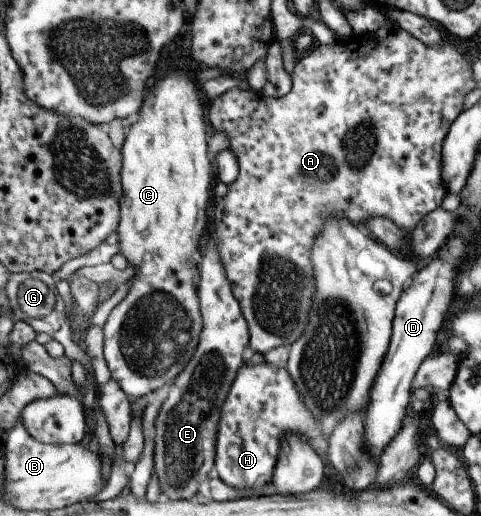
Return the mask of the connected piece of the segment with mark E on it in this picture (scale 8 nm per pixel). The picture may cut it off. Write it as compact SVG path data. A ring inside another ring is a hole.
M215 235L207 241L206 251L202 260L202 277L199 279L199 296L201 297L201 310L205 328L202 332L202 341L193 360L182 371L181 375L170 385L169 394L162 402L158 415L155 418L155 446L154 467L157 474L162 496L172 500L190 500L198 493L202 479L208 477L217 460L217 439L223 405L228 399L240 368L245 365L249 352L250 328L249 321L245 318L241 303L233 292L233 285L226 273L225 263L217 249Z

